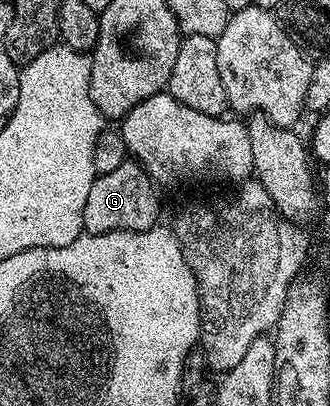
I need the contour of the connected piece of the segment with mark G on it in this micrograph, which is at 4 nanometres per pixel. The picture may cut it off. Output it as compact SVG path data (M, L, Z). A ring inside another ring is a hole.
M126 160L113 172L98 175L85 199L83 228L88 234L104 234L114 230L149 230L160 221L156 187L138 162Z

